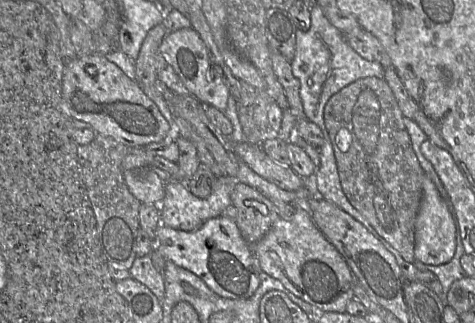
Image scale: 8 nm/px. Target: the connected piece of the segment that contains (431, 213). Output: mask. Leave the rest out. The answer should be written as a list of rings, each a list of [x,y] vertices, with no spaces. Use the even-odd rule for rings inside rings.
[[[429,176],[423,179],[423,196],[415,221],[414,255],[417,261],[430,265],[446,264],[456,250],[456,224],[446,202]]]

